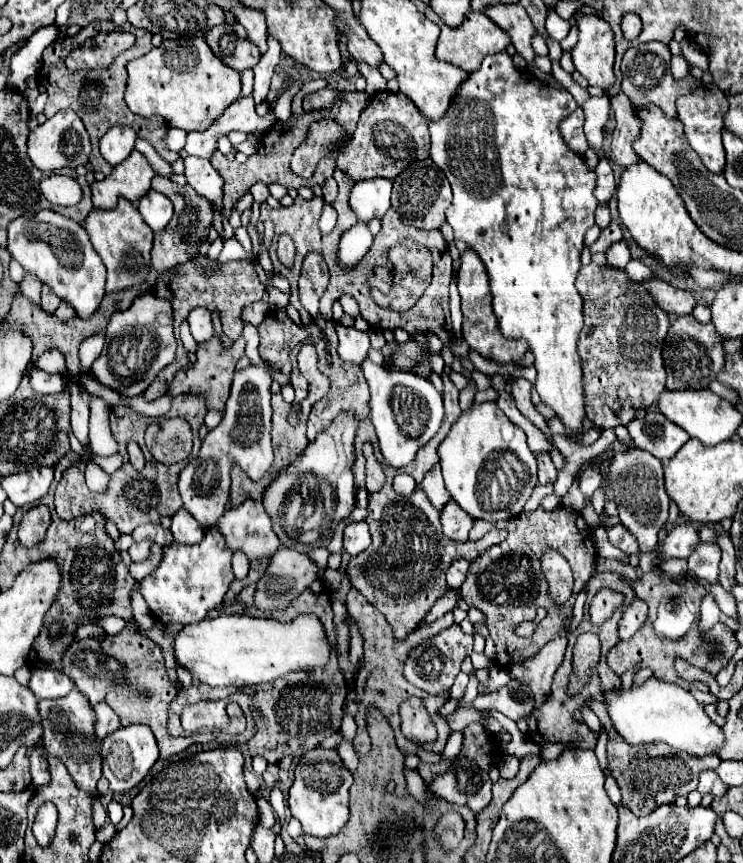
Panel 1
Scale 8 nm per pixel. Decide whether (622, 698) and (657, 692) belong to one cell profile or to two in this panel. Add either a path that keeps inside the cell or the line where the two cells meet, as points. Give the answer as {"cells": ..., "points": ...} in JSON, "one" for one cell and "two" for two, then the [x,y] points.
{"cells":"one","points":[[639,700]]}

